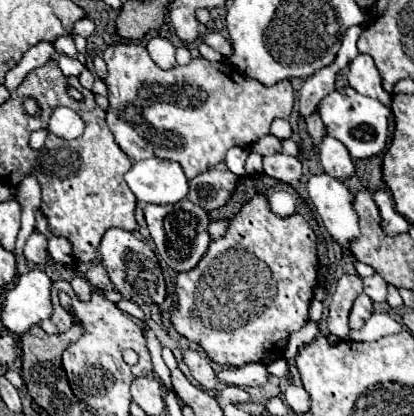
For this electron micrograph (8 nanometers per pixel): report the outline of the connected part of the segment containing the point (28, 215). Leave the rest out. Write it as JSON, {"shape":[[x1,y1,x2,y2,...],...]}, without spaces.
{"shape":[[26,176,20,184,18,184,18,202,22,204,22,228,16,240,16,252,22,252,24,242,28,240,28,236,34,230,36,224,36,212,40,210,40,184,38,180,34,180,34,176]]}

